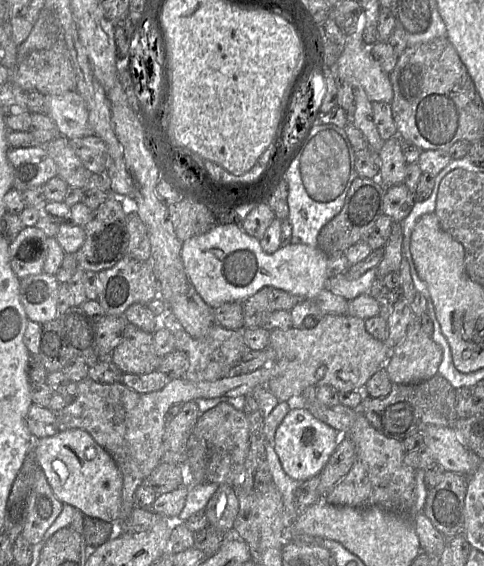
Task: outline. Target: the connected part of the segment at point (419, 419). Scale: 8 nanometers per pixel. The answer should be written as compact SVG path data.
M437 374L419 383L393 384L390 393L384 397L373 398L364 395L358 410L378 432L388 438L402 441L431 425L452 428L458 419L456 390L443 376Z

